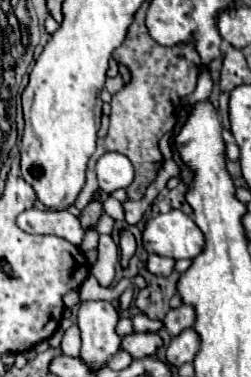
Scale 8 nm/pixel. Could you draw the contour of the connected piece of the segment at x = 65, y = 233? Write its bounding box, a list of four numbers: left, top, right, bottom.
[18,209,84,245]

